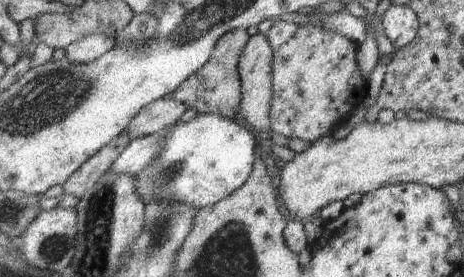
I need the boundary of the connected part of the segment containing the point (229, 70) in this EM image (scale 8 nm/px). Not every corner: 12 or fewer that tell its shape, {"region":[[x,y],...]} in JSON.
{"region":[[249,33],[220,37],[172,93],[197,115],[242,113],[240,57]]}

